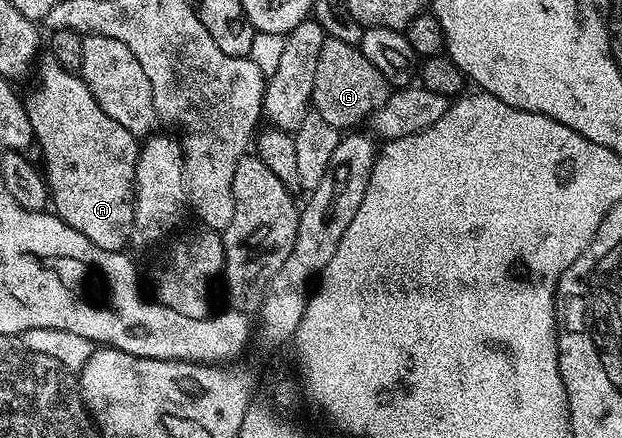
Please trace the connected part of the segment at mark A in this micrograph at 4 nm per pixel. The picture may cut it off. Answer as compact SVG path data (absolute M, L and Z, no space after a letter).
M50 55L38 62L37 73L38 69L39 82L31 94L26 94L25 104L33 123L37 149L43 152L41 165L45 170L53 212L69 223L73 231L81 231L89 243L97 243L97 247L114 253L126 250L127 241L129 245L135 232L135 172L140 142L129 131L125 131L117 119L109 119L109 115L101 111L97 99L93 99L93 91L89 91L78 72L67 70Z

